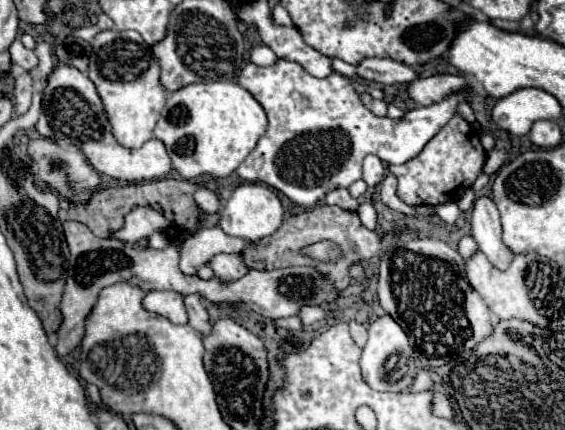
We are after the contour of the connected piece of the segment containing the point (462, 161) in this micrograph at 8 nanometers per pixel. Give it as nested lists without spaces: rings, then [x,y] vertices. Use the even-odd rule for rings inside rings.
[[[458,114],[424,146],[424,150],[400,164],[400,166],[388,166],[390,174],[398,180],[398,198],[410,206],[438,206],[446,202],[456,202],[466,188],[474,184],[478,174],[482,172],[482,166],[486,162],[486,150],[482,148],[478,134],[472,132],[472,126],[460,118]]]

